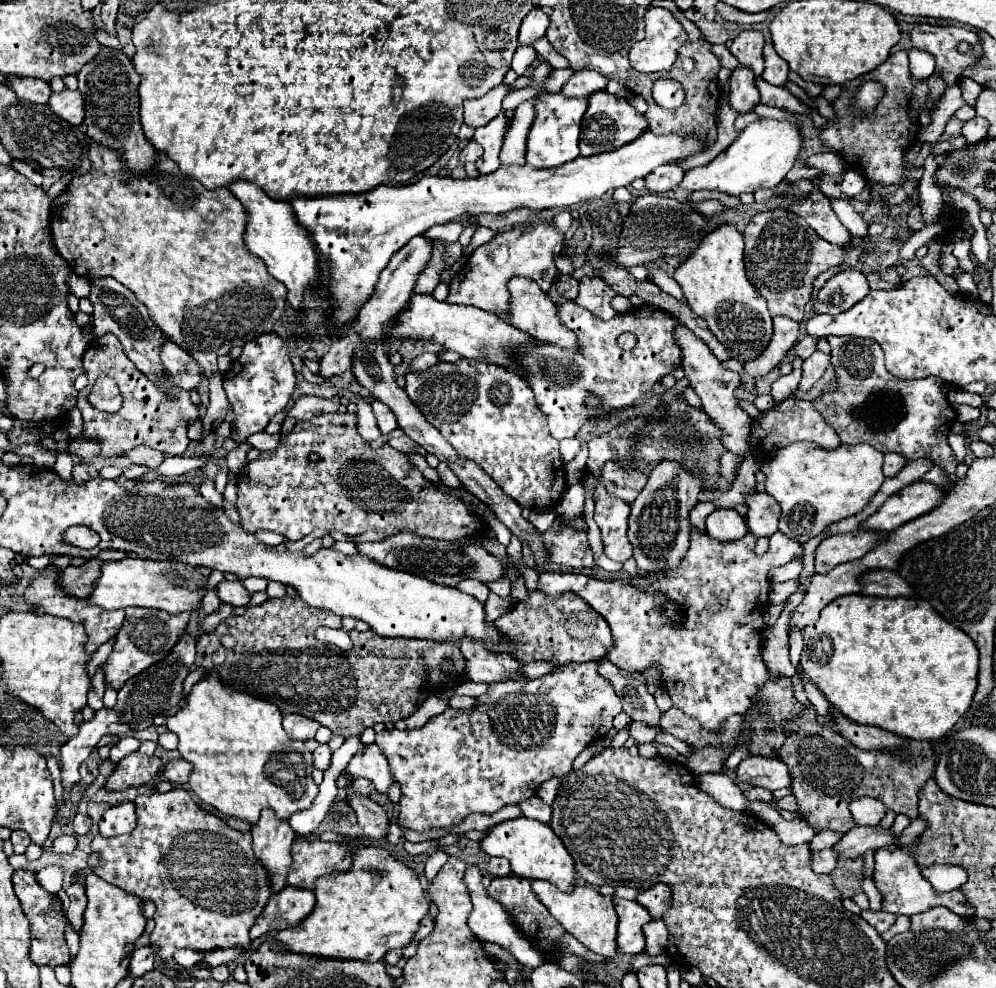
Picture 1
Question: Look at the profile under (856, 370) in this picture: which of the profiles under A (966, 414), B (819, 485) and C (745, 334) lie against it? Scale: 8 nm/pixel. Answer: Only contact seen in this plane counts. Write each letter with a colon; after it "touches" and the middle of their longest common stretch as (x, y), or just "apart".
A: touches (955, 413)
B: touches (864, 443)
C: apart

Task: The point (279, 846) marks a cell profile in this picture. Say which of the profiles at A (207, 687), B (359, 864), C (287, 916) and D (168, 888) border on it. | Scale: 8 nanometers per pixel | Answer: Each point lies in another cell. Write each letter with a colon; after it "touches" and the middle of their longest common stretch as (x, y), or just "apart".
A: touches (274, 813)
B: apart
C: touches (279, 890)
D: touches (260, 863)

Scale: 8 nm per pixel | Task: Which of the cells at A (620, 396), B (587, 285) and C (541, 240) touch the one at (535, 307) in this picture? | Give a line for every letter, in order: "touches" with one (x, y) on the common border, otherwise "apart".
A: touches (567, 328)
B: apart
C: touches (510, 290)

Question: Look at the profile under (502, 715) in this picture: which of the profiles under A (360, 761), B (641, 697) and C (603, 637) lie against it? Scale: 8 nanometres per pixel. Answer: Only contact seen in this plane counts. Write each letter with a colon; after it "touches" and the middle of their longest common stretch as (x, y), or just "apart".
A: touches (387, 761)
B: touches (611, 685)
C: touches (580, 662)

